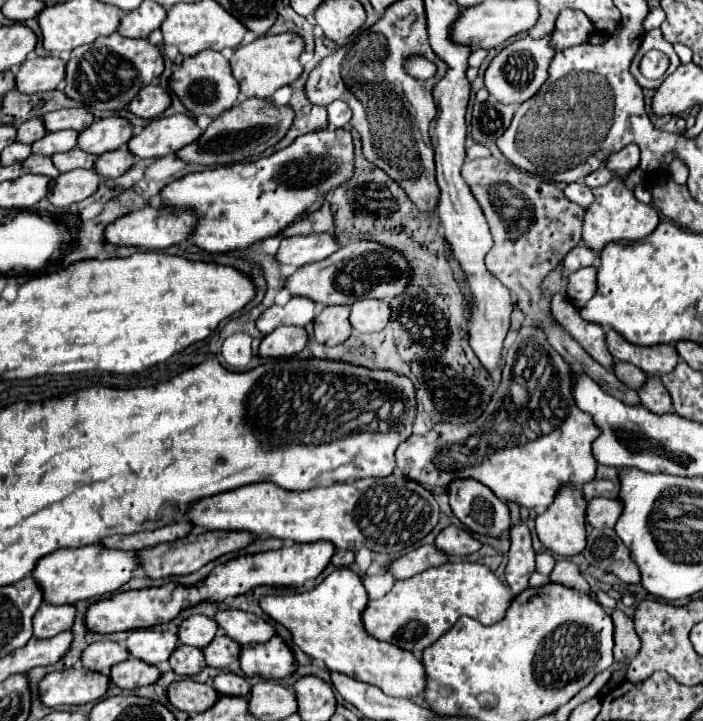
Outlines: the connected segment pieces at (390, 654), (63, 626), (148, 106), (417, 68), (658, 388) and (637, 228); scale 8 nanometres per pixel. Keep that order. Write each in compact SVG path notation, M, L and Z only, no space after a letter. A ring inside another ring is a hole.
M349 568L331 572L311 592L265 596L259 600L261 608L293 634L293 642L313 660L321 660L329 670L341 670L341 674L369 682L393 698L421 696L427 686L423 662L407 650L369 636L361 622L361 610L365 610L367 602L361 578Z
M43 602L33 616L33 634L37 638L51 638L63 630L69 630L73 626L75 614L75 606L45 606Z
M145 86L129 104L129 110L145 120L153 120L161 116L171 106L171 94L161 86Z
M413 56L407 60L407 72L415 78L431 78L436 72L436 66L421 56Z
M649 378L649 382L639 390L639 398L641 398L641 406L645 406L647 410L651 410L655 414L673 412L669 392L659 382L659 378Z
M613 180L605 186L593 188L593 194L595 202L593 206L589 206L589 210L585 210L583 242L595 252L601 252L601 248L613 240L643 240L659 224L657 210L651 204L639 202L633 196L633 190L629 190L621 180Z

